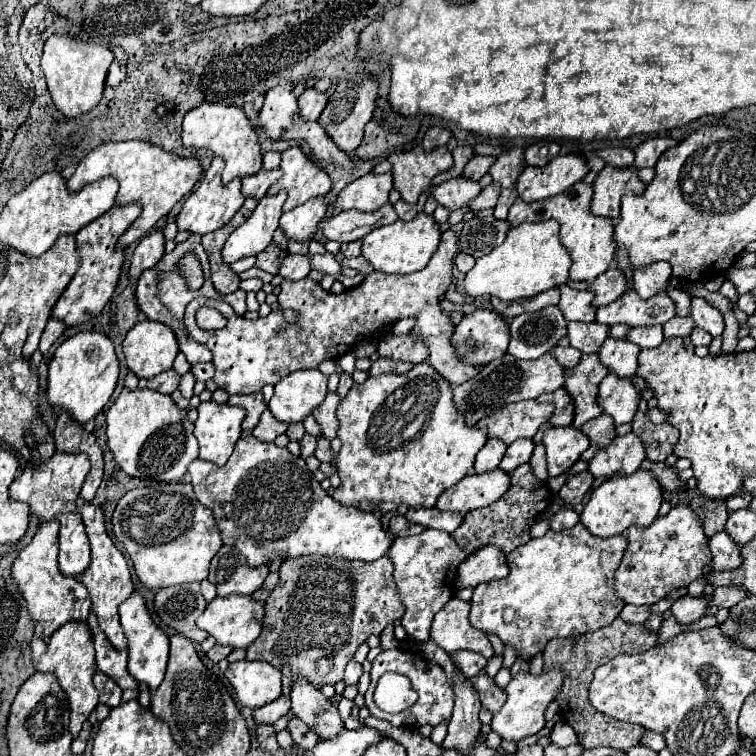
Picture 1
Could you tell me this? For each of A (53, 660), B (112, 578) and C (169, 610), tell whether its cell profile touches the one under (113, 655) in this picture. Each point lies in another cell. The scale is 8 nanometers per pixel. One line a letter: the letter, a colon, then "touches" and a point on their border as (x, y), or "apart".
A: touches (93, 644)
B: touches (104, 633)
C: apart

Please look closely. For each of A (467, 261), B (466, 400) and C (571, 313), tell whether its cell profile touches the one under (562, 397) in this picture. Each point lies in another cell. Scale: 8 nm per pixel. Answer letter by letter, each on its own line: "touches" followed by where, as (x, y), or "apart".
A: apart
B: touches (548, 393)
C: apart

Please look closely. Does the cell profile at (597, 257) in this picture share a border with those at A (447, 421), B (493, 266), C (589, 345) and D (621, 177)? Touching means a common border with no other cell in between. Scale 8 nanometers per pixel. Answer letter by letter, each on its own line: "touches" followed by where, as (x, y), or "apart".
A: apart
B: touches (559, 238)
C: apart
D: touches (595, 214)

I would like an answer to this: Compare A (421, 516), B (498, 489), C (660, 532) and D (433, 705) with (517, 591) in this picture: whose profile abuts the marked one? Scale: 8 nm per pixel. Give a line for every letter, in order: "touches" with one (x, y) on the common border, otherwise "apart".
A: apart
B: apart
C: touches (616, 571)
D: apart

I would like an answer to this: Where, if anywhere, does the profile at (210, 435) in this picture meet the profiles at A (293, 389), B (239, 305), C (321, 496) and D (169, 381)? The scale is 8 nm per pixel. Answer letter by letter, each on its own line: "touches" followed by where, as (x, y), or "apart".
A: apart
B: apart
C: touches (219, 464)
D: apart

